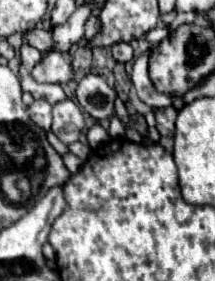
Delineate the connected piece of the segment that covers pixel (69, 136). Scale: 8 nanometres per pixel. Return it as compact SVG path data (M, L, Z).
M64 99L62 103L54 105L52 133L60 141L64 141L66 145L72 145L74 141L78 141L82 129L84 129L84 117L80 107L72 99Z

